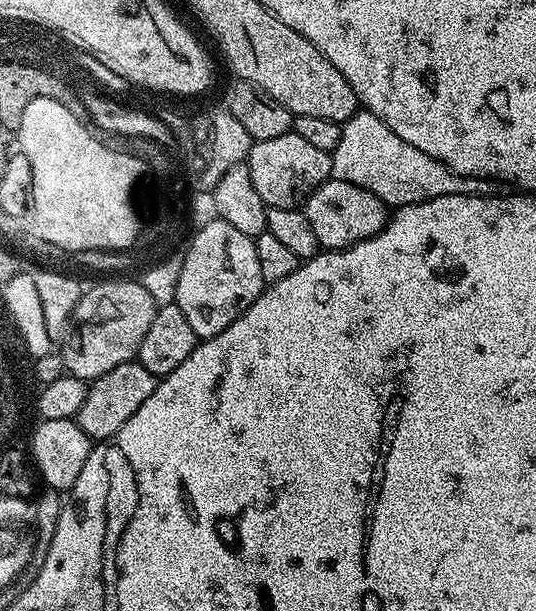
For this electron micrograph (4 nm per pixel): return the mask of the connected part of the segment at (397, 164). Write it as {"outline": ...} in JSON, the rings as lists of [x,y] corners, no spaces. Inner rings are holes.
{"outline":[[[360,109],[355,112],[355,116],[345,124],[342,124],[343,132],[341,141],[337,141],[337,149],[330,152],[331,174],[341,181],[349,181],[377,197],[388,208],[398,209],[405,205],[417,205],[421,201],[433,201],[433,197],[449,197],[450,195],[493,195],[496,194],[497,184],[494,179],[474,179],[468,175],[458,175],[453,173],[441,161],[429,157],[429,153],[421,153],[421,149],[416,149],[414,145],[409,145],[409,141],[397,137],[385,121],[377,118],[372,111]]]}

